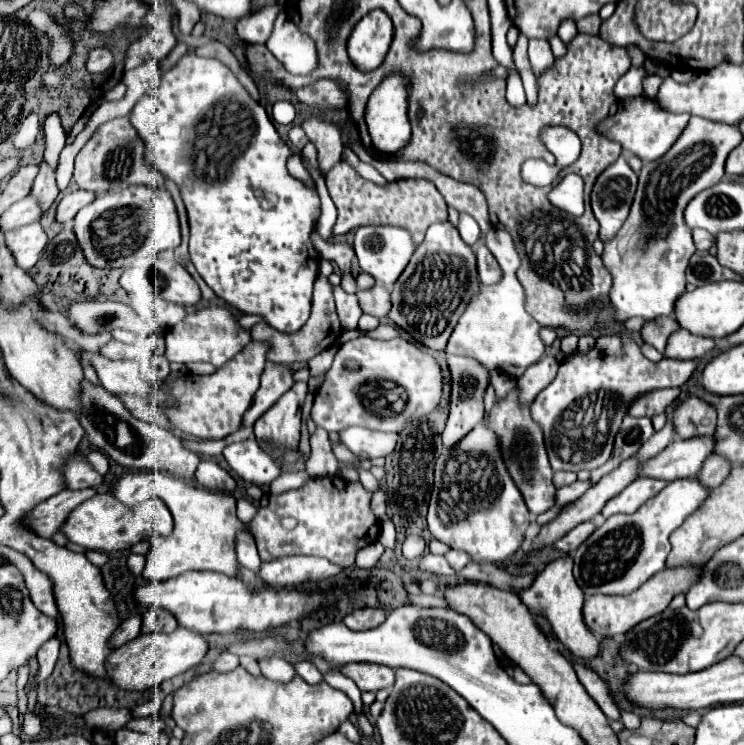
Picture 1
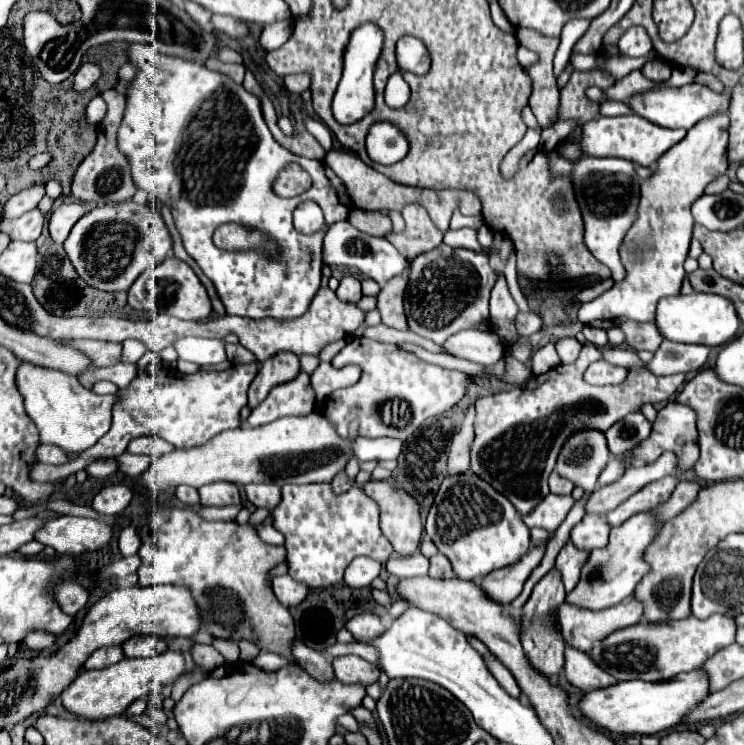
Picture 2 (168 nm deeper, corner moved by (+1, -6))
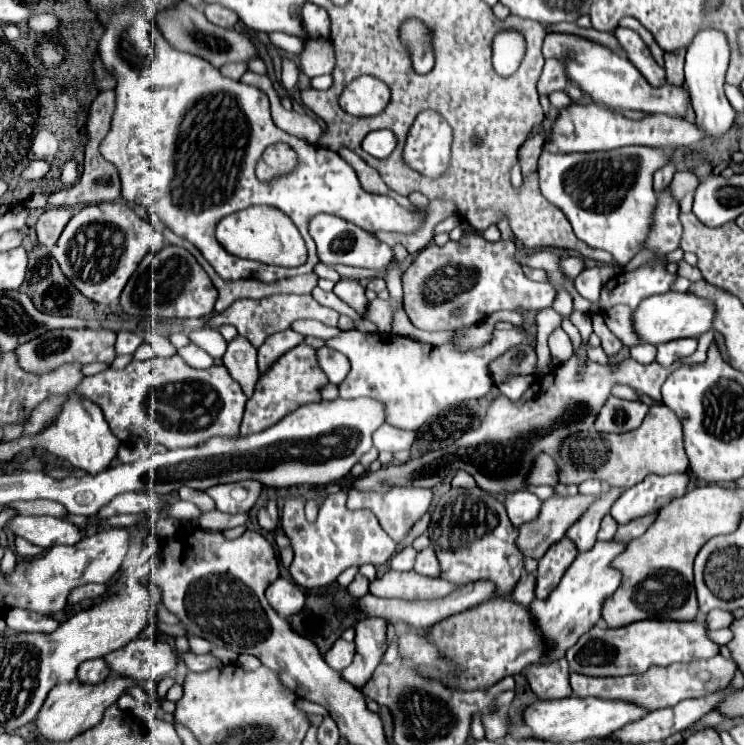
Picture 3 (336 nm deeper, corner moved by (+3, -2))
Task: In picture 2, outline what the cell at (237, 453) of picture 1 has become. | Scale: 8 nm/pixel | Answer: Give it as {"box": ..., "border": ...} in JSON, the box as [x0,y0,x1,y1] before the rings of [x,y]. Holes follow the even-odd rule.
{"box":[245,484,281,512],"border":[[[247,484],[245,494],[249,502],[255,504],[255,508],[267,508],[269,512],[275,510],[275,506],[281,502],[281,486],[275,484]]]}

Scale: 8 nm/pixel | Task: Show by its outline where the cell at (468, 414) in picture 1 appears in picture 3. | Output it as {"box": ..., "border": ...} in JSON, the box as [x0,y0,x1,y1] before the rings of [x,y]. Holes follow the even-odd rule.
{"box":[451,469,477,488],"border":[[[463,469],[456,472],[451,485],[454,488],[474,488],[477,486],[473,476]]]}

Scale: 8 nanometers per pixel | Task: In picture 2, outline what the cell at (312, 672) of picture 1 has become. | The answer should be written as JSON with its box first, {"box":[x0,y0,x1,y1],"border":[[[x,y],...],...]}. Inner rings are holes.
{"box":[253,652,289,672],"border":[[[259,652],[259,656],[253,660],[253,664],[261,670],[267,670],[267,672],[273,672],[273,670],[279,670],[283,666],[287,666],[289,662],[285,658],[281,658],[279,654],[273,654],[273,652]]]}

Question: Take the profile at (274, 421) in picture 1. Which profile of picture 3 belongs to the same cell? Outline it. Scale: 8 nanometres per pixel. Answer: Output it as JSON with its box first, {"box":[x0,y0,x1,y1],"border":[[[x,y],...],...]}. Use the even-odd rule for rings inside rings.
{"box":[241,344,327,434],"border":[[[299,344],[297,348],[289,350],[279,358],[273,366],[271,372],[265,374],[257,386],[253,396],[247,400],[245,406],[245,418],[241,424],[241,434],[251,434],[257,430],[265,430],[265,426],[273,426],[273,422],[279,422],[289,410],[307,404],[307,402],[317,402],[321,400],[321,388],[327,384],[327,378],[323,370],[317,366],[315,360],[315,350],[309,348],[307,344]]]}

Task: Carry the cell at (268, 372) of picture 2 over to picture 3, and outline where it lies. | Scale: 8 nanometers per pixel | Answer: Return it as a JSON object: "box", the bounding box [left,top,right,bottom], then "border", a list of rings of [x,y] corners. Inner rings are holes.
{"box":[259,330,303,376],"border":[[[285,330],[281,334],[273,334],[265,340],[265,344],[259,348],[259,372],[261,376],[291,348],[299,346],[303,342],[303,336],[293,332],[293,330]]]}

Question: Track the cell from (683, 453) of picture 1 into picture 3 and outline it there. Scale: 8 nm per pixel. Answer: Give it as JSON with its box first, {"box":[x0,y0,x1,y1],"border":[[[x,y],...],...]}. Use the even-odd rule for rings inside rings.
{"box":[519,496,597,558],"border":[[[553,496],[543,502],[541,514],[537,520],[519,526],[519,546],[525,554],[541,558],[547,548],[559,542],[565,536],[565,530],[571,528],[581,514],[597,500],[597,496]]]}

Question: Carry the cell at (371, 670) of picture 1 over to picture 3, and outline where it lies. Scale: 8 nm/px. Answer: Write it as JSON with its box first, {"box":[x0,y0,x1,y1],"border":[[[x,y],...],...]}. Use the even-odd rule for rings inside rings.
{"box":[325,638,355,672],"border":[[[339,638],[339,640],[333,644],[333,648],[325,654],[325,662],[327,662],[333,670],[341,672],[341,670],[345,670],[345,668],[353,662],[353,656],[355,656],[355,644],[353,644],[353,642],[345,642],[343,638]]]}

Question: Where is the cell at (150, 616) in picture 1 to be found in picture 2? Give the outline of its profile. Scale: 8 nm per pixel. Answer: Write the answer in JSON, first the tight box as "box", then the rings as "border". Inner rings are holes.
{"box":[121,636,167,658],"border":[[[133,636],[121,648],[125,658],[151,658],[153,654],[161,654],[163,650],[167,650],[167,644],[157,636]]]}

